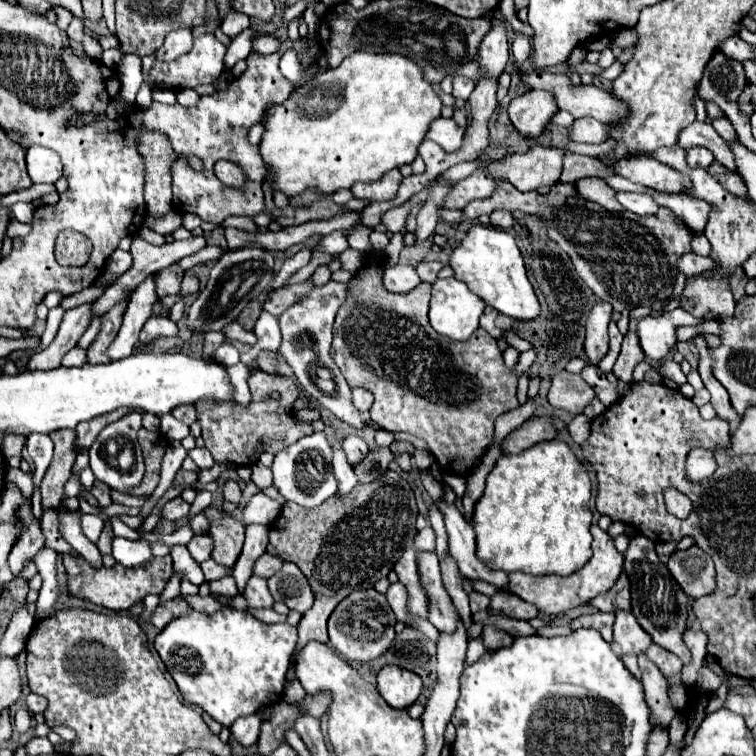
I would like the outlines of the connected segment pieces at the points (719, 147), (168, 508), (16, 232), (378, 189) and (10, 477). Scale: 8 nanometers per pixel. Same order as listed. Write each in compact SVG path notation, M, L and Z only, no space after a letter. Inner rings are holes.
M693 122L691 126L687 126L685 130L681 130L679 134L679 142L681 148L695 148L695 146L703 146L707 150L713 152L715 160L719 164L723 164L725 168L729 168L731 172L737 172L735 166L735 158L731 154L731 148L727 146L727 142L713 130L711 124L705 122Z
M177 496L177 498L169 500L169 502L163 506L163 520L179 522L179 520L183 520L183 518L187 516L187 512L189 512L189 504L187 504L181 496Z
M15 218L9 221L7 235L14 239L15 237L23 237L26 233L31 230L30 224L23 224L18 222Z
M394 168L389 170L379 182L369 182L369 184L357 182L355 186L351 186L351 192L353 192L355 198L367 198L371 202L375 202L375 200L393 200L399 188L397 182L401 184L401 180L403 180L401 172L398 168Z
M9 468L7 474L5 474L5 480L7 482L13 482L19 490L21 490L21 496L31 504L31 498L33 498L33 474L31 472L23 472L23 470L15 470L15 468Z

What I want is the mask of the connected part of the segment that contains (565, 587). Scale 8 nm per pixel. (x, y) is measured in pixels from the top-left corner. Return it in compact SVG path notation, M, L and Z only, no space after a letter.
M593 524L590 532L593 537L593 555L581 570L577 570L565 578L555 576L555 574L531 576L531 574L523 574L523 572L513 572L513 574L509 574L509 586L507 588L513 594L517 594L521 600L537 606L537 610L545 612L545 614L559 614L559 612L577 608L577 606L593 600L597 594L605 594L607 590L611 590L611 586L617 582L617 578L623 570L623 554L617 552L611 536L605 530L601 530L598 525Z

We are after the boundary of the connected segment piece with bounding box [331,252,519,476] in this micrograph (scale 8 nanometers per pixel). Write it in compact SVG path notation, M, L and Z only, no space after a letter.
M369 252L363 260L367 266L359 268L351 278L351 286L355 286L355 290L351 290L351 298L339 306L339 314L335 316L331 358L351 388L361 386L373 392L375 404L369 414L375 424L385 430L409 432L423 438L441 466L441 472L467 476L479 464L483 450L493 440L495 418L519 406L515 396L517 376L503 364L495 338L491 338L483 328L477 328L465 342L449 340L431 328L427 318L431 284L421 282L405 294L391 294L385 290L381 260L385 260L385 254Z

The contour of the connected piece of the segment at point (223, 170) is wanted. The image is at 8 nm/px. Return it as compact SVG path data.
M219 160L215 164L215 176L227 186L243 186L245 184L245 174L241 172L241 168L227 160Z

